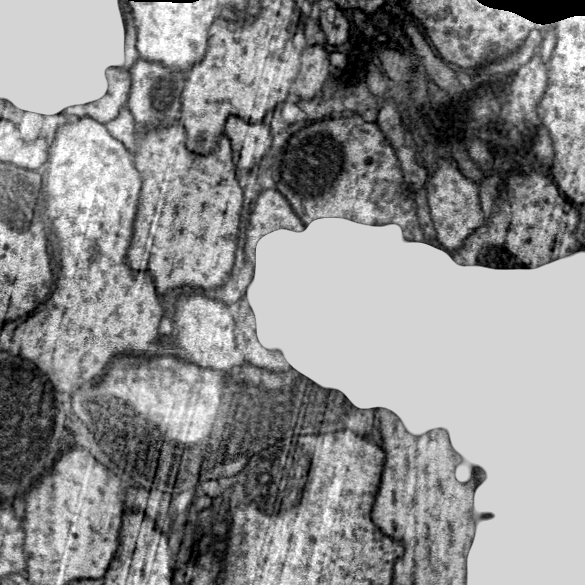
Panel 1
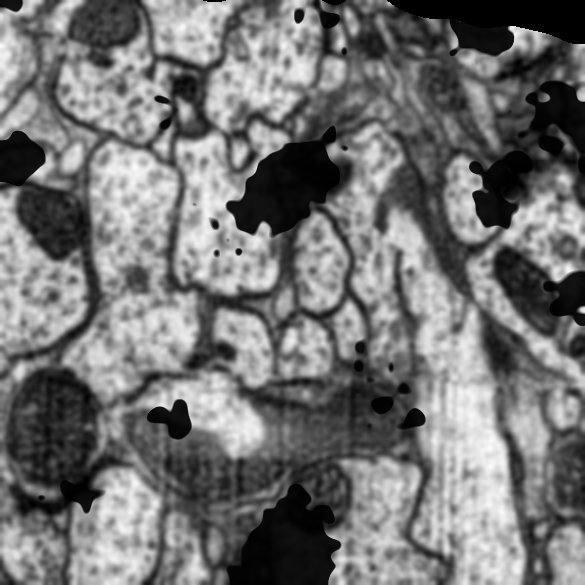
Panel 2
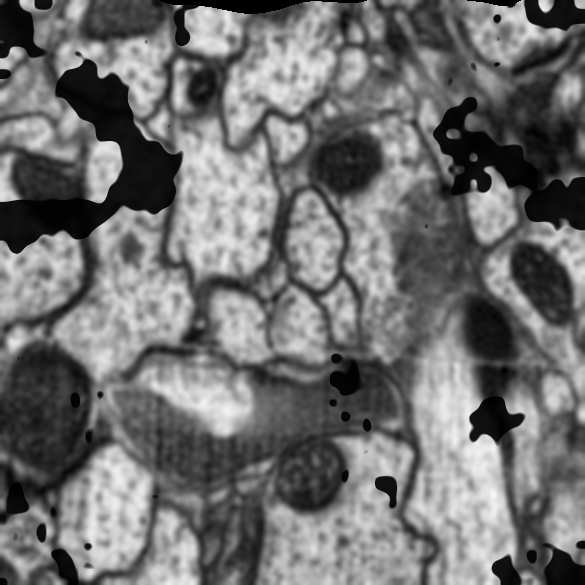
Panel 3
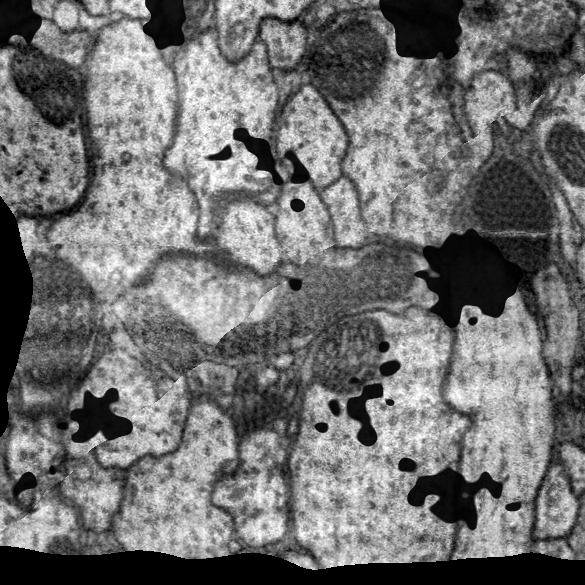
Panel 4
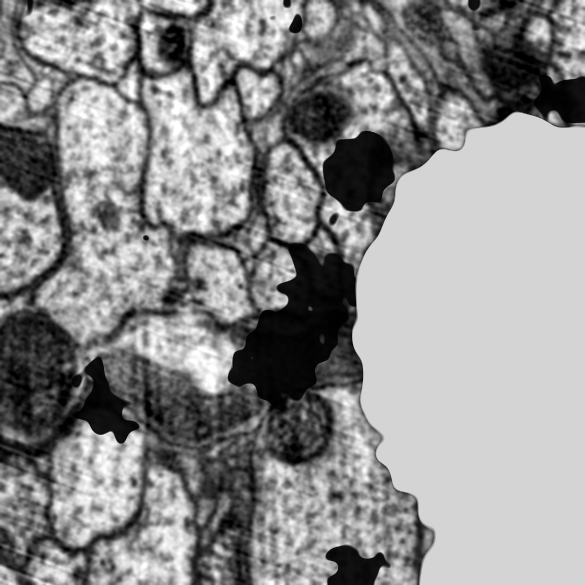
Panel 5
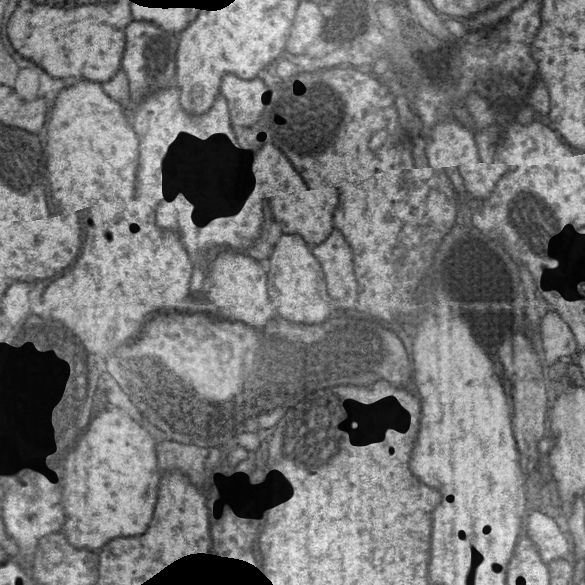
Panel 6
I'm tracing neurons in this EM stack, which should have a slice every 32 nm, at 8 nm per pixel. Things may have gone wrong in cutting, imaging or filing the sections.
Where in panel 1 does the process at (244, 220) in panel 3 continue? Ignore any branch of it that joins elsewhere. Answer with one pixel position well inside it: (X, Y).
(190, 207)

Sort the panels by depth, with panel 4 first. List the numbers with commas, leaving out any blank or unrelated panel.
4, 6, 1, 3, 5, 2

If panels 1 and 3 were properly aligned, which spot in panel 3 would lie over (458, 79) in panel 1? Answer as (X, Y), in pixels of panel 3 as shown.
(498, 81)

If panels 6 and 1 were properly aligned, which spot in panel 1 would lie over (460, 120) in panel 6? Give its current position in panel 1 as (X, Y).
(463, 172)

